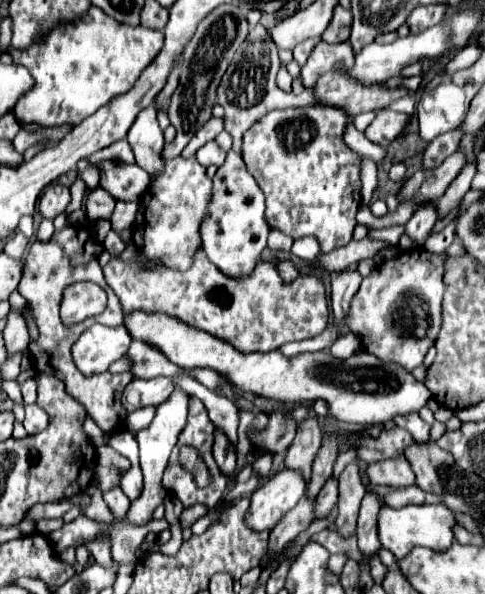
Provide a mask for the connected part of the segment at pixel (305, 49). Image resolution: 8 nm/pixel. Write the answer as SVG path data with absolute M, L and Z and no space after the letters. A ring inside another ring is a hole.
M313 37L313 39L309 39L309 41L299 43L299 45L293 49L293 59L295 59L299 65L305 65L307 57L311 55L311 51L315 49L315 45L317 45L317 43L319 43L319 39L317 39L317 37Z

